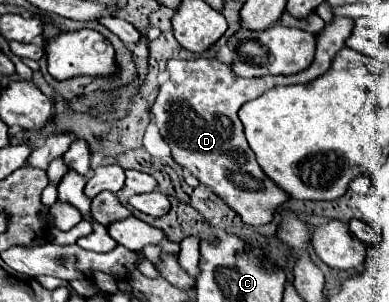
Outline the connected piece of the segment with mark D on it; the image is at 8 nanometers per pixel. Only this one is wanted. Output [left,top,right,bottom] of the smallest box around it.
[151,17,353,225]

